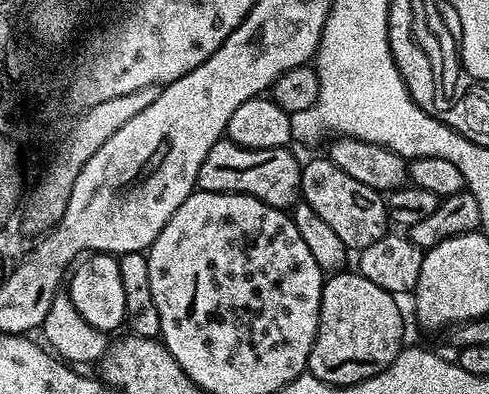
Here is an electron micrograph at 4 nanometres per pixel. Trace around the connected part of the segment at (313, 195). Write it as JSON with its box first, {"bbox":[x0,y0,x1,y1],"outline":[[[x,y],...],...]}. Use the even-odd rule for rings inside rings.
{"bbox":[301,158,392,249],"outline":[[[329,158],[306,160],[301,170],[301,199],[336,230],[337,237],[348,249],[367,248],[372,246],[372,242],[387,235],[386,223],[391,223],[392,216],[388,211],[387,197],[383,193],[364,182],[356,182],[352,174],[340,170]]]}

